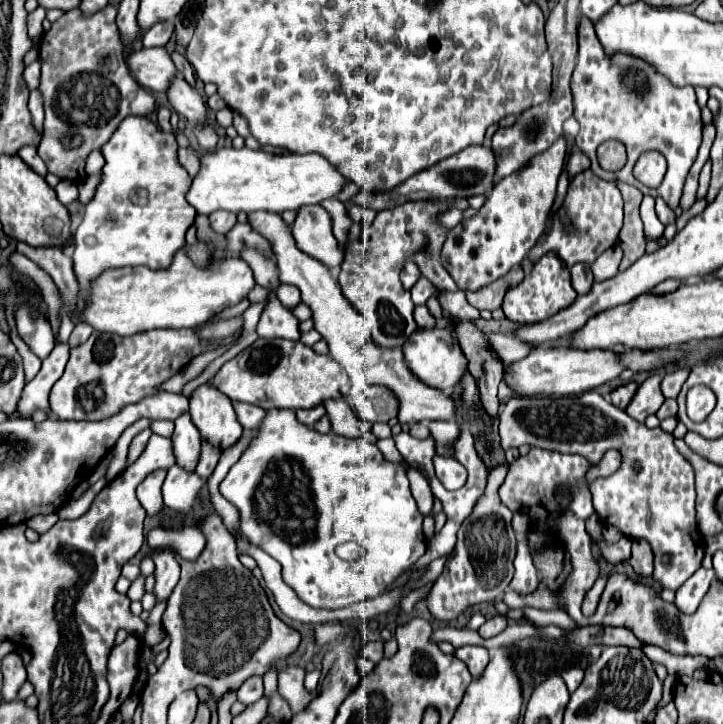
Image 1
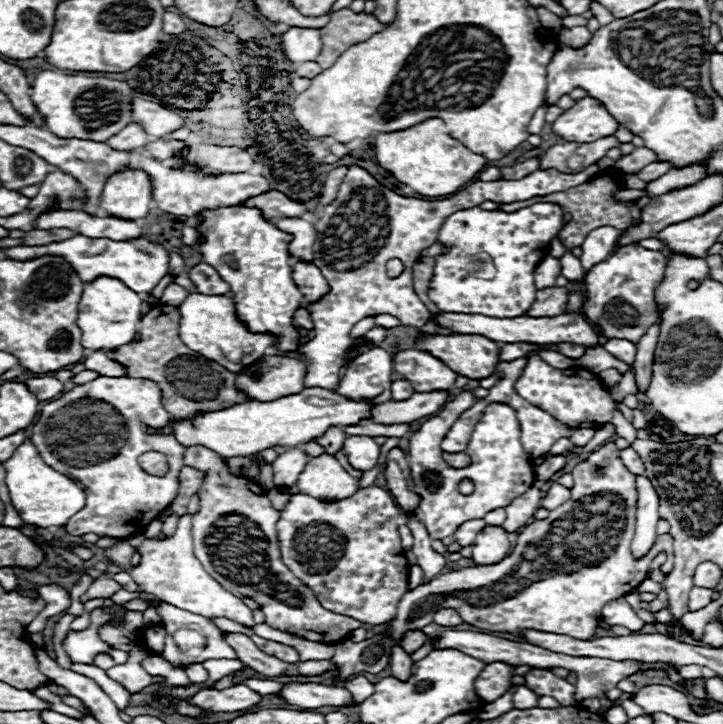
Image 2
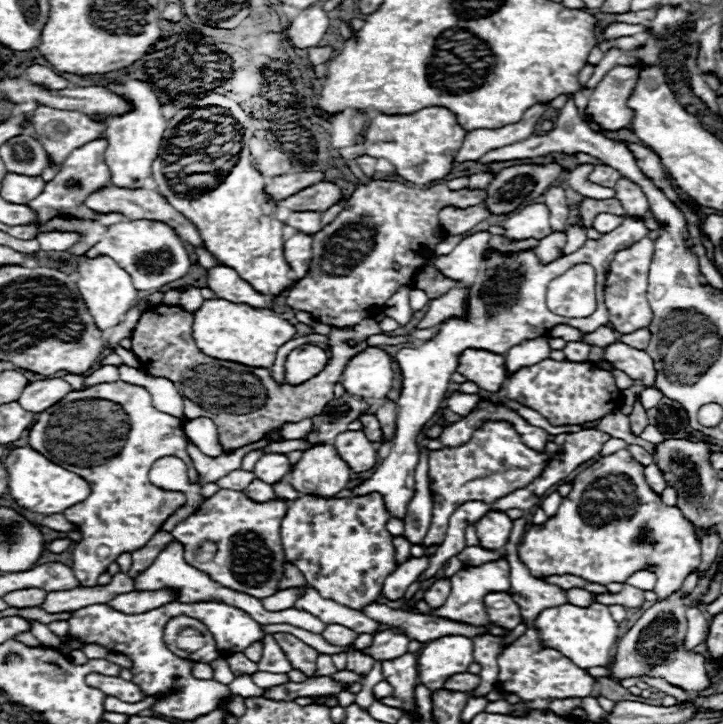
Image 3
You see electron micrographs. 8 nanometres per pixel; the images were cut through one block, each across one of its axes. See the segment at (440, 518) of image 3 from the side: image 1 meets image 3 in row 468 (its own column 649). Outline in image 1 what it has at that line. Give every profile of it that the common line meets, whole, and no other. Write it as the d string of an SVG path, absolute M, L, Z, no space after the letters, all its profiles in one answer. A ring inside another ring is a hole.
M592 390L582 396L564 398L510 398L500 414L500 438L504 450L528 444L564 454L580 454L590 464L596 464L606 450L616 448L622 454L620 468L612 478L596 478L590 484L594 510L602 524L616 526L624 536L650 542L656 556L654 578L664 588L678 590L700 568L704 536L696 526L694 474L688 460L676 450L672 434L662 428L646 428ZM634 460L640 462L640 472L630 470Z

